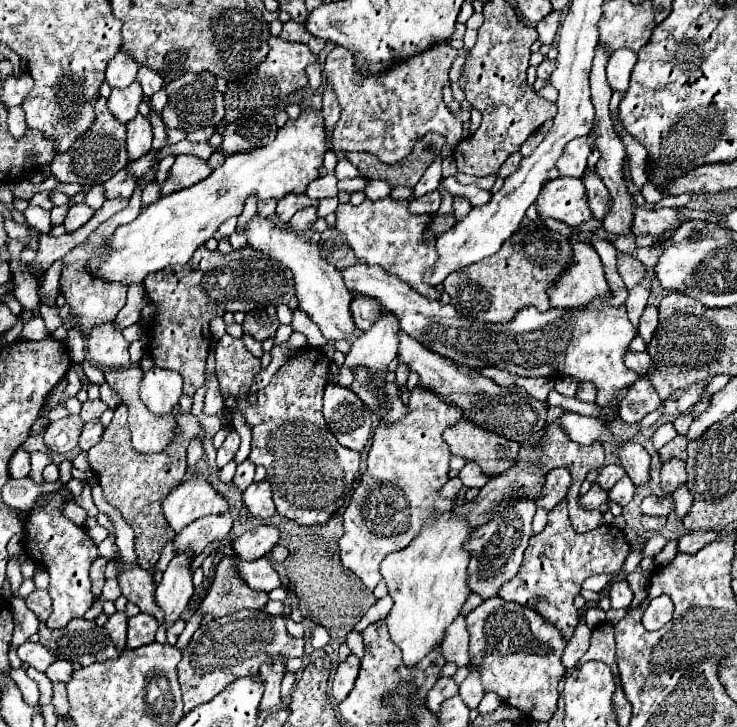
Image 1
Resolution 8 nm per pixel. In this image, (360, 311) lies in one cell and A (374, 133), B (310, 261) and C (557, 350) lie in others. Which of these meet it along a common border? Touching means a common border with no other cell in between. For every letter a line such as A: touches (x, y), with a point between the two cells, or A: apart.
A: apart
B: touches (351, 312)
C: touches (371, 298)

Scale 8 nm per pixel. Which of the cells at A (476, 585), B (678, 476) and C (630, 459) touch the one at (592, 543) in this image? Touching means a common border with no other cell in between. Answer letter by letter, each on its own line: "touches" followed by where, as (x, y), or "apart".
A: touches (518, 568)
B: apart
C: apart

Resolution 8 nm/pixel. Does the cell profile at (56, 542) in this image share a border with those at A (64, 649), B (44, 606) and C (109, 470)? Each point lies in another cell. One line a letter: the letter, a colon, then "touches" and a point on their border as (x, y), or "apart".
A: touches (61, 627)
B: touches (51, 604)
C: apart

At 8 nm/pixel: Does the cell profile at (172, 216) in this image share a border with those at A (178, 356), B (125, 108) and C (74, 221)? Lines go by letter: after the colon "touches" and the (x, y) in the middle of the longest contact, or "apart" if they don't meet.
A: touches (173, 264)
B: apart
C: apart

